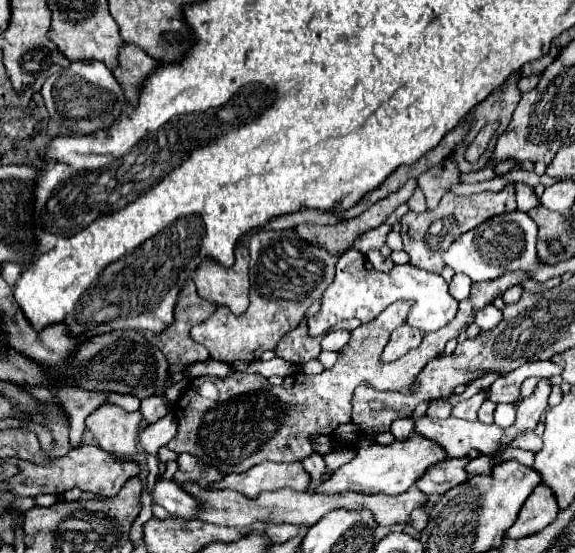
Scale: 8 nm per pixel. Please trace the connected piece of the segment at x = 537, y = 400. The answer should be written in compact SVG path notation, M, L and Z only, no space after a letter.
M540 380L536 392L532 396L524 398L516 406L516 422L504 430L504 434L500 438L500 450L506 450L522 432L536 428L536 424L542 418L542 412L548 408L548 394L550 394L548 380Z

